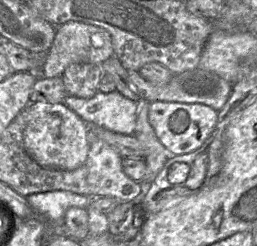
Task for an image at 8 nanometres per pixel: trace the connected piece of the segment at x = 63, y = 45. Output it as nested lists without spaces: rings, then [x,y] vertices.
[[[69,21],[57,26],[54,42],[45,54],[45,62],[41,76],[52,78],[61,77],[65,69],[72,63],[92,63],[102,65],[104,61],[114,56],[114,47],[110,33],[102,27]]]

